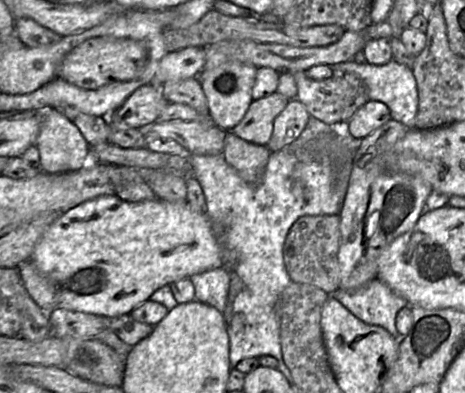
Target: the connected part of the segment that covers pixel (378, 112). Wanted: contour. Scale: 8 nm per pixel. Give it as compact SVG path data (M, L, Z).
M369 100L348 120L349 136L361 140L390 119L390 109L385 103Z

